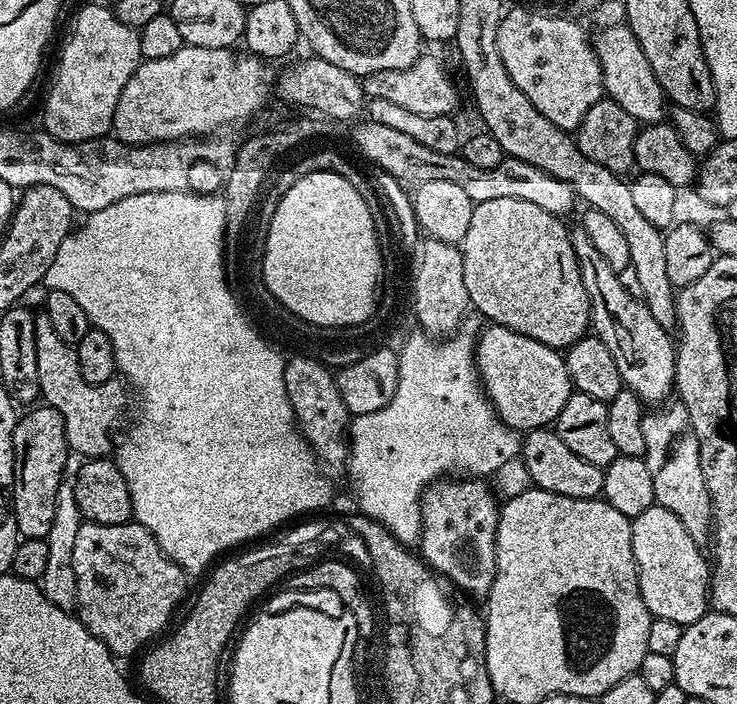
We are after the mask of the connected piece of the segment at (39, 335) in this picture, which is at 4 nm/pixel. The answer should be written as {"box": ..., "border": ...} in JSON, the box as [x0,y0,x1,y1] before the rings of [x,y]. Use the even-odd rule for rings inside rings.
{"box":[36,314,129,458],"border":[[[43,314],[36,316],[36,345],[40,394],[47,407],[58,410],[58,414],[62,414],[69,449],[75,455],[77,452],[80,458],[107,457],[114,448],[112,431],[120,420],[120,411],[128,404],[129,393],[125,385],[116,378],[104,384],[86,382],[86,378],[82,378],[82,370],[78,370],[75,347],[62,342],[62,338],[54,334],[54,326],[50,326],[50,318]]]}

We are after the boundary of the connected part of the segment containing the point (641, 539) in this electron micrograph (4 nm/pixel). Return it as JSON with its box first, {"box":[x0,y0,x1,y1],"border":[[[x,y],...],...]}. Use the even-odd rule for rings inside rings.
{"box":[631,506,710,626],"border":[[[653,506],[642,510],[642,514],[631,517],[632,545],[636,559],[636,573],[640,575],[640,593],[646,602],[649,614],[654,618],[670,618],[685,626],[698,622],[710,608],[710,564],[704,561],[701,545],[686,534],[686,526],[670,514],[670,510]]]}

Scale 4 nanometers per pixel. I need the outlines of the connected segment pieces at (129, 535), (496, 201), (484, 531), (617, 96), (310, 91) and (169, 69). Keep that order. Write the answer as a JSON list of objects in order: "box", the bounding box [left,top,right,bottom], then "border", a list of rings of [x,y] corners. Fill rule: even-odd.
[{"box":[72,522,189,658],"border":[[[135,522],[114,526],[81,523],[78,538],[74,538],[72,565],[74,578],[78,578],[75,611],[86,626],[86,630],[90,630],[90,634],[94,634],[94,638],[102,641],[117,658],[132,656],[136,651],[139,653],[145,645],[155,641],[165,631],[163,628],[167,626],[172,611],[179,606],[180,599],[188,588],[189,577],[158,546],[150,530]]]},{"box":[458,198,592,350],"border":[[[494,198],[490,202],[482,202],[473,207],[470,214],[470,227],[466,230],[466,238],[458,246],[464,255],[462,258],[462,278],[466,278],[466,294],[469,305],[473,309],[477,308],[485,316],[485,321],[501,324],[518,334],[526,334],[530,338],[557,350],[566,350],[574,342],[581,340],[583,336],[589,335],[592,323],[590,298],[586,294],[586,286],[582,286],[582,274],[578,270],[569,225],[566,226],[564,223],[565,221],[561,217],[542,210],[542,206],[534,206],[534,202],[522,202],[522,198]]]},{"box":[418,478,501,597],"border":[[[441,478],[424,489],[420,497],[420,539],[418,552],[433,572],[445,576],[461,593],[469,597],[487,597],[496,573],[496,531],[501,501],[491,483],[480,478]]]},{"box":[594,23,666,125],"border":[[[623,23],[612,24],[594,36],[596,57],[602,70],[604,91],[626,114],[630,114],[641,125],[659,124],[665,119],[666,97],[658,78],[654,78],[654,70],[650,70],[650,62],[646,54],[642,54],[642,46],[638,46],[638,38]]]},{"box":[275,54,366,122],"border":[[[315,54],[309,57],[309,60],[300,60],[297,64],[290,65],[277,80],[275,77],[275,95],[277,92],[288,104],[297,104],[300,108],[313,108],[316,111],[313,113],[332,122],[352,119],[355,121],[366,104],[363,83],[346,70],[342,70],[342,66],[334,66],[334,62],[326,62]]]},{"box":[112,46,270,144],"border":[[[185,46],[178,50],[178,54],[169,54],[166,58],[154,58],[153,60],[144,60],[134,70],[130,82],[126,82],[126,90],[118,98],[118,106],[114,110],[114,122],[112,123],[112,132],[115,139],[126,142],[127,144],[160,144],[164,140],[183,140],[185,138],[208,138],[213,134],[219,133],[227,124],[240,124],[243,120],[248,120],[270,96],[270,76],[268,80],[269,65],[259,56],[253,56],[247,50],[237,50],[231,48],[194,48]]]}]

